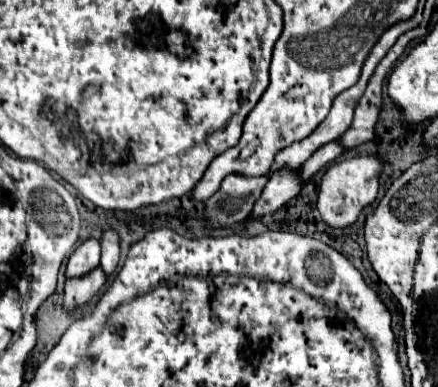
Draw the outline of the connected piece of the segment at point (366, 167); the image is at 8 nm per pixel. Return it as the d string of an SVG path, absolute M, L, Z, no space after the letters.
M359 155L353 159L345 159L339 161L335 165L331 165L319 185L319 199L317 199L317 209L323 217L323 221L333 227L333 229L345 229L349 225L353 225L359 217L359 213L369 207L375 197L377 197L377 189L379 189L379 171L381 171L383 163L377 157L371 155Z

